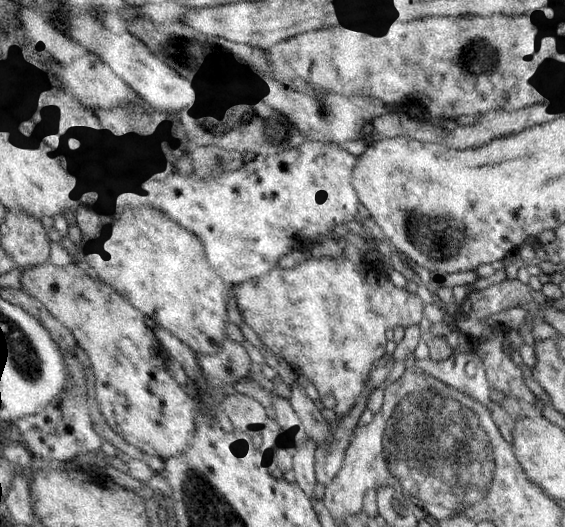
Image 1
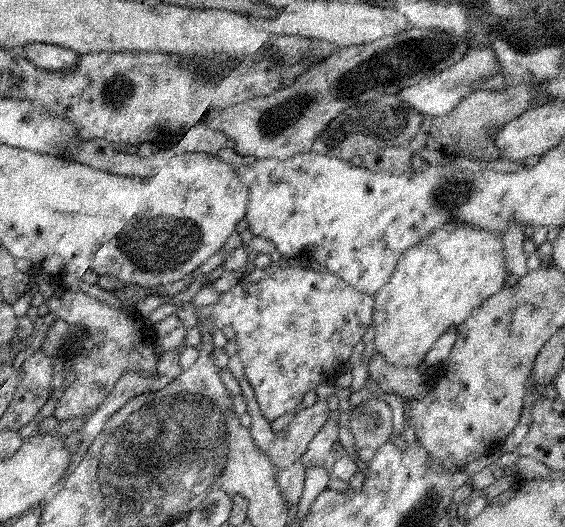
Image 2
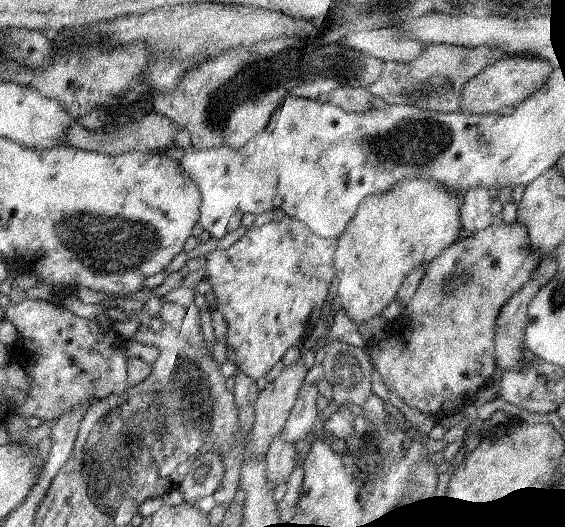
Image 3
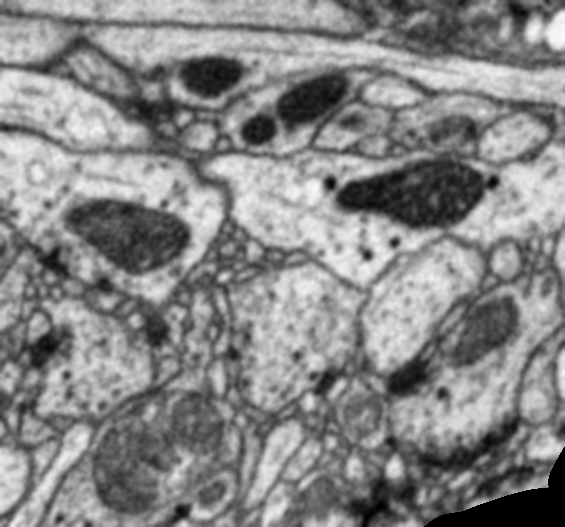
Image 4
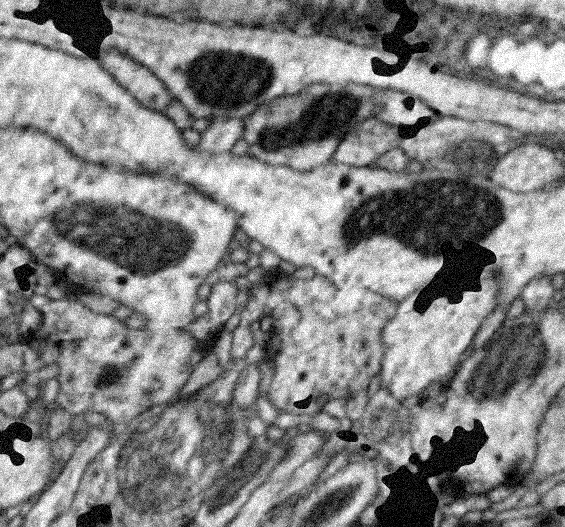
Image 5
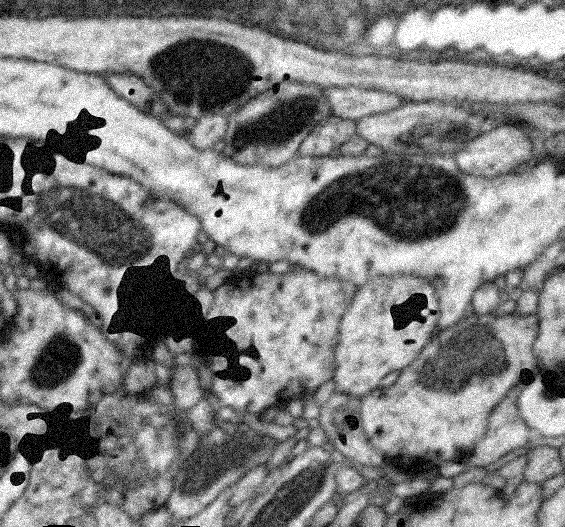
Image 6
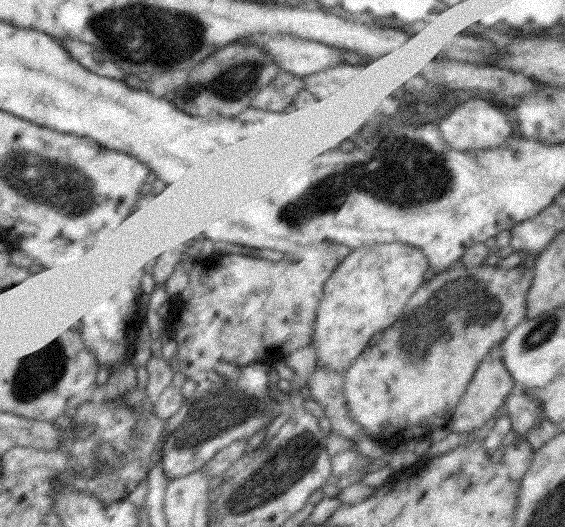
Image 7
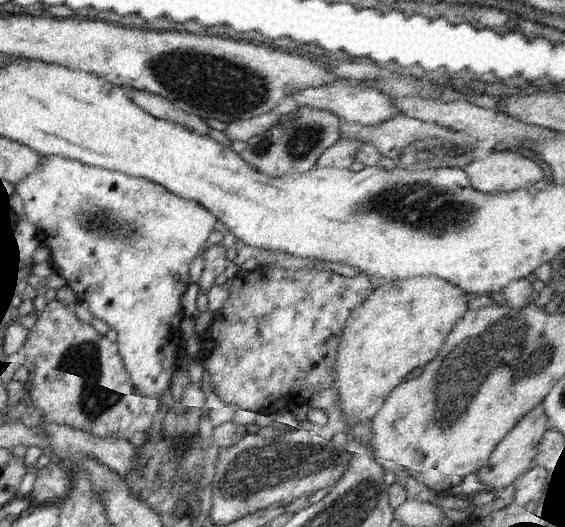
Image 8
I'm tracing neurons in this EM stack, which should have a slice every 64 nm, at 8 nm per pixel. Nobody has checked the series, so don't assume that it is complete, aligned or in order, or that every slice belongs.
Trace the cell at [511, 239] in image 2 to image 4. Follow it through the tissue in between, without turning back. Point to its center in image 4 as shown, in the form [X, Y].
[505, 261]

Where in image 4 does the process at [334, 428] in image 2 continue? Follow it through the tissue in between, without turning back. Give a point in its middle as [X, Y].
[304, 461]

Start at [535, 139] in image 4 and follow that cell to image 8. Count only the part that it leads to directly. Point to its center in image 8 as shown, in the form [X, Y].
[505, 171]

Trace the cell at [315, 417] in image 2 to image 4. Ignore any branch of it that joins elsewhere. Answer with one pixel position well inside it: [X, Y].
[283, 440]

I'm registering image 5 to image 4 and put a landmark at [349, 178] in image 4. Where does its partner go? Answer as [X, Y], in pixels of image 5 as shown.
[369, 195]

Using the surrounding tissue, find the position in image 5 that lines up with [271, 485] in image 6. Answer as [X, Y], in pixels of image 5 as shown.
[316, 486]

